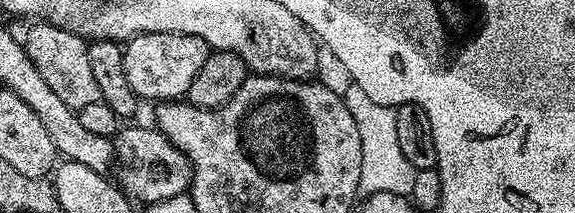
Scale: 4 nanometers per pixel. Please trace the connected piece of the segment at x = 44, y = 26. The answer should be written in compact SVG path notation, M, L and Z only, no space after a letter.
M34 21L26 31L24 46L32 65L40 69L40 77L56 93L64 105L75 109L84 105L92 105L92 101L102 101L100 88L96 86L96 80L88 61L88 43L81 35L69 31L67 27L57 27L49 21Z

